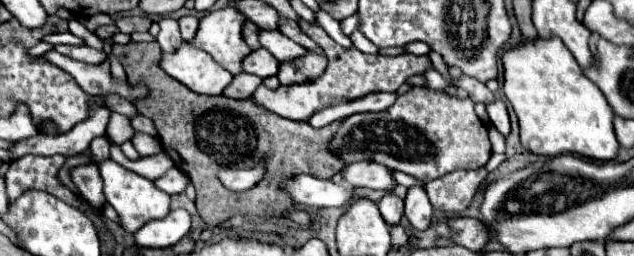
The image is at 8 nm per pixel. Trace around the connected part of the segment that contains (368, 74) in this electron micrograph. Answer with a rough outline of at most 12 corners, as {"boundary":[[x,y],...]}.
{"boundary":[[298,19],[328,67],[314,81],[260,85],[254,101],[308,121],[316,111],[374,91],[396,91],[434,69],[430,59],[342,47]]}

